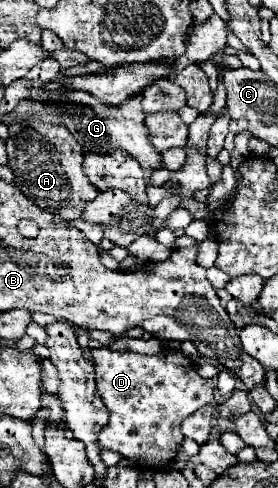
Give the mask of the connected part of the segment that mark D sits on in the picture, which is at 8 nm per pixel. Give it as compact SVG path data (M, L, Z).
M106 346L92 350L96 370L96 394L108 408L110 420L100 430L102 448L116 450L132 460L140 470L164 470L176 456L178 444L184 440L180 424L202 406L224 402L216 392L216 378L198 376L190 358L182 352L164 350L160 354L118 352Z

